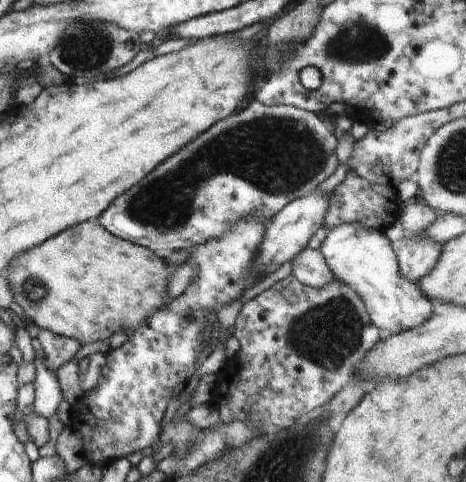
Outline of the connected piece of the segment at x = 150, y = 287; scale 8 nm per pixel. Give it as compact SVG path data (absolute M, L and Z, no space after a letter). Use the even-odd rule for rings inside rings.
M97 219L68 228L62 234L46 240L42 246L22 252L11 262L4 274L13 302L22 308L28 321L40 329L78 340L82 344L106 340L119 330L128 330L127 334L130 334L138 324L169 301L167 284L170 271L163 258L145 247L110 235Z

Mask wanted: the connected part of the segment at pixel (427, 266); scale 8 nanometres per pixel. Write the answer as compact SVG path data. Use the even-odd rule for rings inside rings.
M404 232L404 237L391 242L399 263L399 272L408 281L418 283L437 264L442 244L435 243L422 233Z

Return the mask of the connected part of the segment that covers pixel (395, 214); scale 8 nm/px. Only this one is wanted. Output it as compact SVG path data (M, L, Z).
M350 169L344 181L329 194L329 208L324 227L330 230L343 223L359 223L361 226L384 233L386 228L400 218L401 203L395 186L368 183Z

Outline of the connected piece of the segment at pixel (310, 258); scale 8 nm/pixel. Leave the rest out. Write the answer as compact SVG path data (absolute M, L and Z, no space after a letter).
M304 248L292 261L292 275L312 289L328 287L336 278L319 250Z

